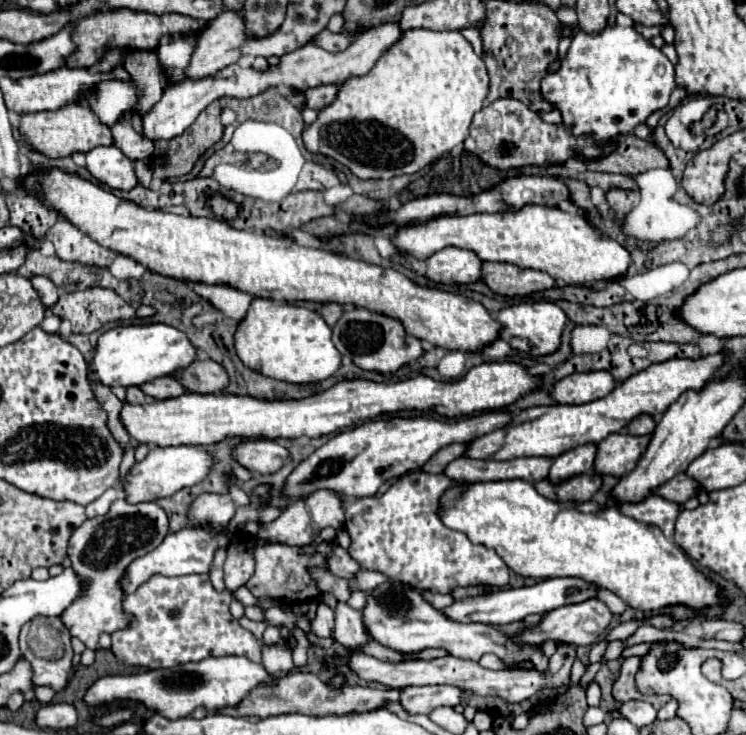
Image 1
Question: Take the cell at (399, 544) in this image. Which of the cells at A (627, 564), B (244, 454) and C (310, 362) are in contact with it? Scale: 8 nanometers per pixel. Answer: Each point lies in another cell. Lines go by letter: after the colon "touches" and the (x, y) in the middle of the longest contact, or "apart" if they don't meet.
A: touches (465, 533)
B: apart
C: apart

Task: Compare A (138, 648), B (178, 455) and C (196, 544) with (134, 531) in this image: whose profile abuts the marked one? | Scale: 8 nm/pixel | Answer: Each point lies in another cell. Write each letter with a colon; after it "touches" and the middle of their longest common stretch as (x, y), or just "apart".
A: touches (125, 613)
B: touches (139, 502)
C: touches (137, 558)

